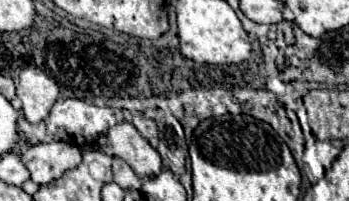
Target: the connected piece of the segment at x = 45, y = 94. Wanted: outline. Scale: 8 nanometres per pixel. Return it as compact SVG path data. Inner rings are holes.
M28 66L20 72L20 82L18 82L16 94L22 100L24 118L28 122L36 124L36 122L42 122L50 114L50 110L59 96L59 86L40 68Z

